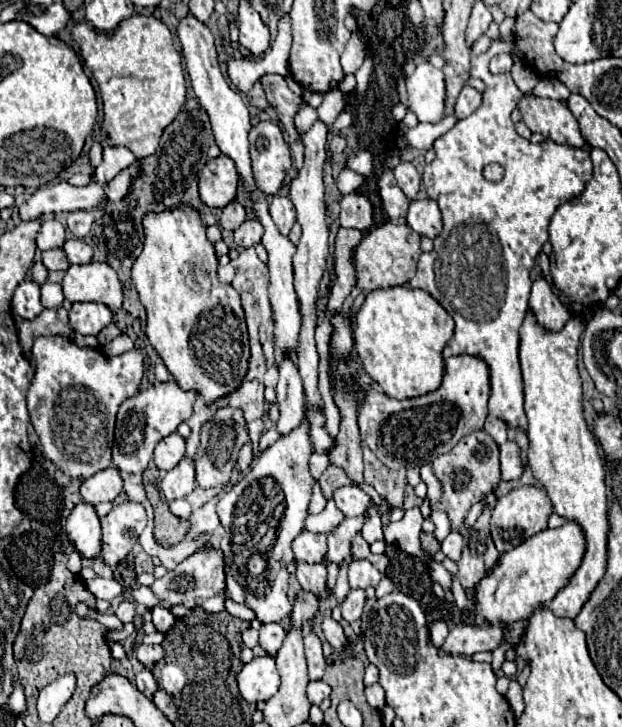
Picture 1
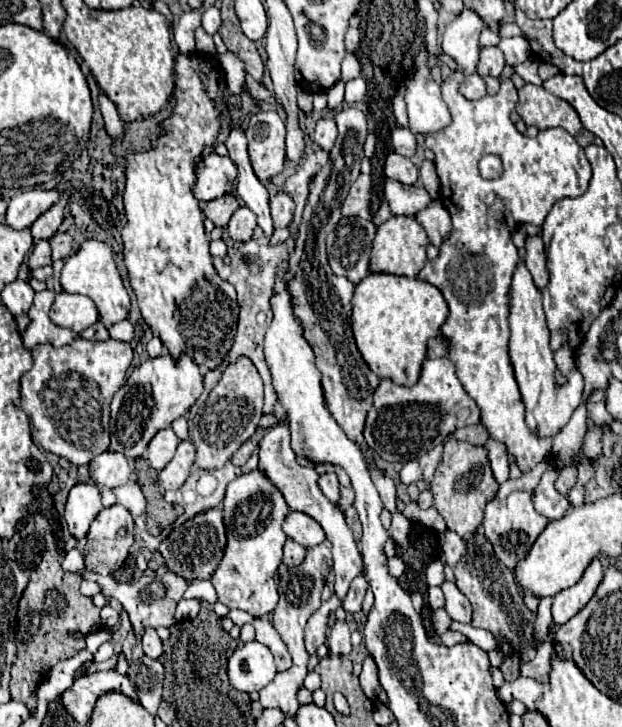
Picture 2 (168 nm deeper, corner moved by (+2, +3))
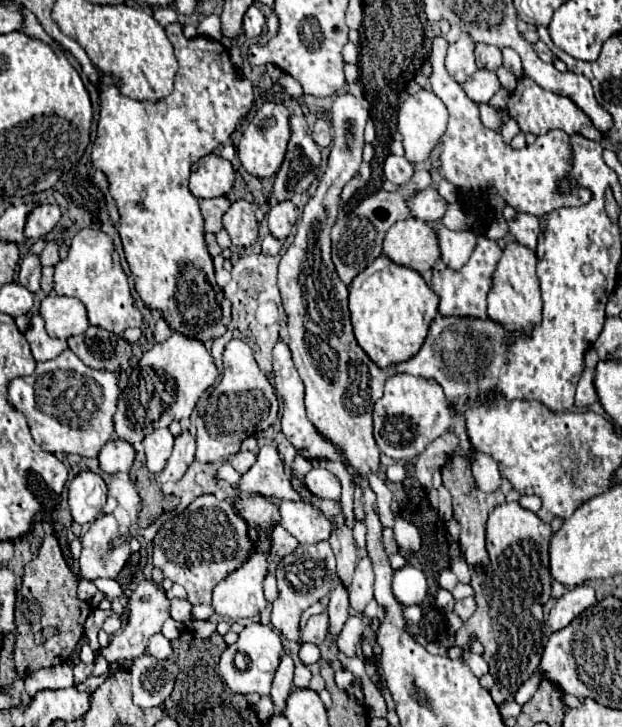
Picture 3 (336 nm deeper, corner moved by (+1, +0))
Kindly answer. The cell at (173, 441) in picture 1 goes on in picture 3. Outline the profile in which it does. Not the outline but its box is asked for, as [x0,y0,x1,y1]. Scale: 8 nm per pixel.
[143,429,173,473]

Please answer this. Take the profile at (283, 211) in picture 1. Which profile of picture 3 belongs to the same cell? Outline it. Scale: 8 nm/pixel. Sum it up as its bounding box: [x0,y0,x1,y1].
[267,201,297,241]

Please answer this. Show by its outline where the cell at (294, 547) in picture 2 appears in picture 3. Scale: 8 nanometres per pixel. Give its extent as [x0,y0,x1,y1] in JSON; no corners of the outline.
[271,523,299,557]

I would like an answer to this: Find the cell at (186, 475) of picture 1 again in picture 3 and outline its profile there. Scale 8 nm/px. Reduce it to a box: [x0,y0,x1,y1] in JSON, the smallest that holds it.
[159,431,195,481]

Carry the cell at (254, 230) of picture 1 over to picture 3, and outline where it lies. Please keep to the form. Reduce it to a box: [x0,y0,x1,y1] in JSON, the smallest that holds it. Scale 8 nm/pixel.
[223,199,259,247]

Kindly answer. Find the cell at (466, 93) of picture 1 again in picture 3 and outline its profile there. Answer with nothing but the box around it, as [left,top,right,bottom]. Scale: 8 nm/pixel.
[463,71,501,103]

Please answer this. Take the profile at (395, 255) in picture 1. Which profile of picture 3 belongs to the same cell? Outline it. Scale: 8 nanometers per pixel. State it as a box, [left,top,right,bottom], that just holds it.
[383,217,439,273]

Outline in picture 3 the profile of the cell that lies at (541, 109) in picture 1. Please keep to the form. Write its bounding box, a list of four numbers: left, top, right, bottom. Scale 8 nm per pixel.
[507,77,603,141]

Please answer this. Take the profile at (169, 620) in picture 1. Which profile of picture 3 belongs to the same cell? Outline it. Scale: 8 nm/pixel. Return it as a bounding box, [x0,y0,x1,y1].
[149,633,171,659]

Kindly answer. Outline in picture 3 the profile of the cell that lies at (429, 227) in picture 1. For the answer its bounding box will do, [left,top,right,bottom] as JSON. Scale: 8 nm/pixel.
[437,223,479,271]

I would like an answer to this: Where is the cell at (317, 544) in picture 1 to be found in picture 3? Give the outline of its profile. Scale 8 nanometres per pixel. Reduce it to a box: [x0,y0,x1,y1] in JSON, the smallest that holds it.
[279,501,331,543]

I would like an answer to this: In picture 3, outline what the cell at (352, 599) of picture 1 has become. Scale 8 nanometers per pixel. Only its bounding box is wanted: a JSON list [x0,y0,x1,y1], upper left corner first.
[349,555,375,613]

